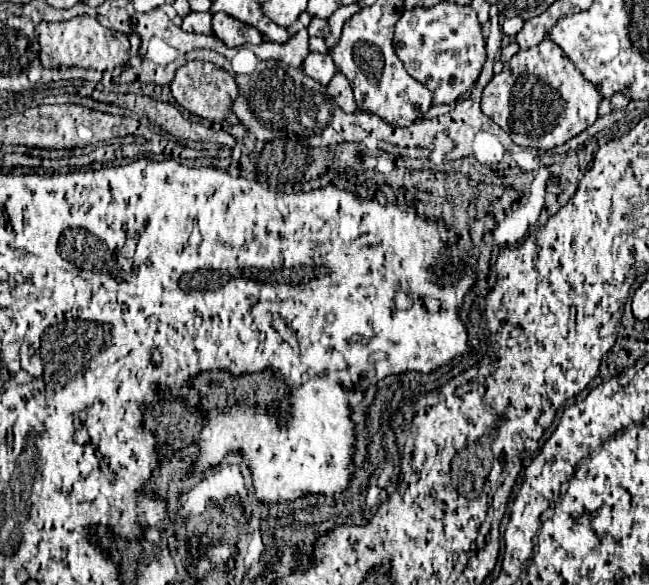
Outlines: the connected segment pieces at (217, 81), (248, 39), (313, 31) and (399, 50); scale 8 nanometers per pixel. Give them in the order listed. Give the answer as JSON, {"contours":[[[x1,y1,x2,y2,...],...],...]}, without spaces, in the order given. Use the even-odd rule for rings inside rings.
{"contours":[[[191,60,183,64,171,82,171,94,177,104,181,104,185,110,189,110,195,116,201,116,209,122,223,122,227,114,231,112,233,102,239,96,239,86,235,78,225,72,223,68,211,64,211,62,201,62,201,60]],[[225,12,213,14,213,34,221,38,227,46,243,46,243,44,261,42,261,34,255,28,235,20,233,16,227,16]],[[313,17,307,31,310,37,317,36,325,38,329,33,328,21,318,17]],[[439,2,431,8,405,10,395,26,393,48,399,60,403,62,405,70,435,94,433,104,455,104,459,98,465,98,469,90,475,86,481,66,485,62,485,40,475,10,471,6,459,6,451,2]]]}

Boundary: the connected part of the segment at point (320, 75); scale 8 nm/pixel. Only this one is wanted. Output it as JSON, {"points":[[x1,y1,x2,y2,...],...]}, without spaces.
{"points":[[309,52,307,58,303,60,303,72,321,84,327,84,333,78,333,74,337,72,337,68,329,54]]}

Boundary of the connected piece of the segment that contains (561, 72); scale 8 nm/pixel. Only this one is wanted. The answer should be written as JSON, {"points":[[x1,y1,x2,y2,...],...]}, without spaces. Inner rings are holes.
{"points":[[543,40,535,48,521,50,515,54,505,66,503,72,493,76,493,80,485,86,483,98,481,98,481,110,485,116,489,116,495,124,499,124,515,144,523,148,537,148,537,150,549,150,555,146,565,144,585,128,589,128,597,120,597,108,601,104,603,96,597,92,597,88,583,78,583,74,575,68,575,64,565,56,565,52,553,42]]}

